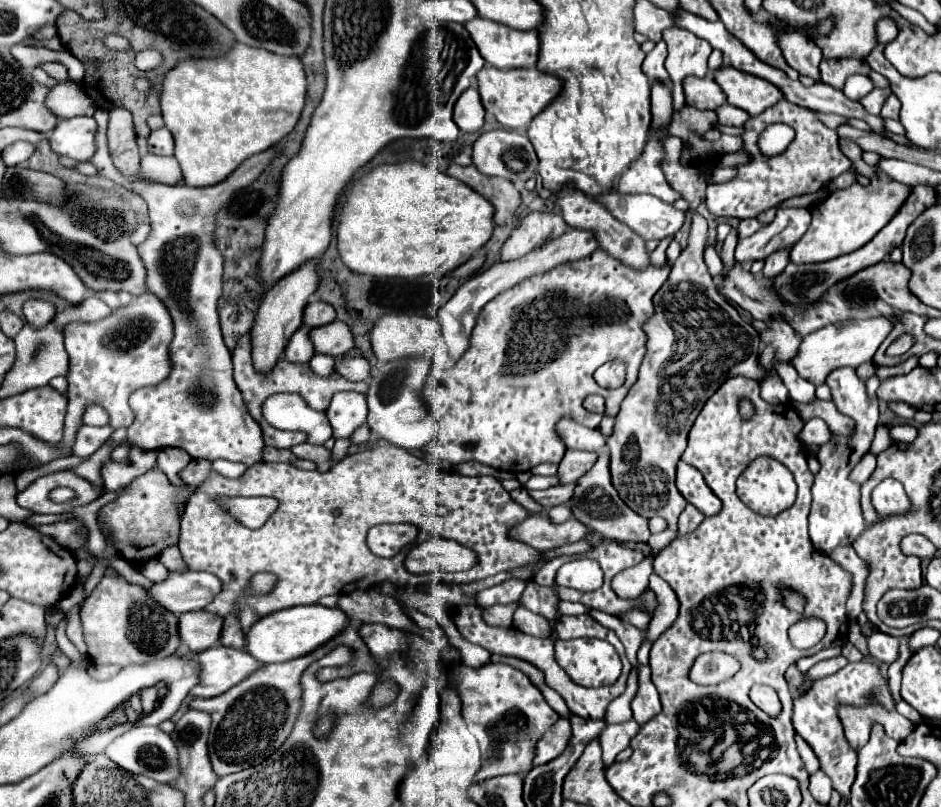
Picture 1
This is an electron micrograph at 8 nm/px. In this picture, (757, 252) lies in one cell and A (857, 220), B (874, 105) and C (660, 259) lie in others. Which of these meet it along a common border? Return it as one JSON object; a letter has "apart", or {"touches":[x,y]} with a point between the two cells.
{"A":{"touches":[806,229]},"B":"apart","C":"apart"}

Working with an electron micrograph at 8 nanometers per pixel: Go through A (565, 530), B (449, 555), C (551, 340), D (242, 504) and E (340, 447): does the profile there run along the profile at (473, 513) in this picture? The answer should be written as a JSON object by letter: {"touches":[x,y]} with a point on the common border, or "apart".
{"A":{"touches":[523,541]},"B":{"touches":[460,544]},"C":{"touches":[437,468]},"D":{"touches":[246,495]},"E":{"touches":[339,460]}}

